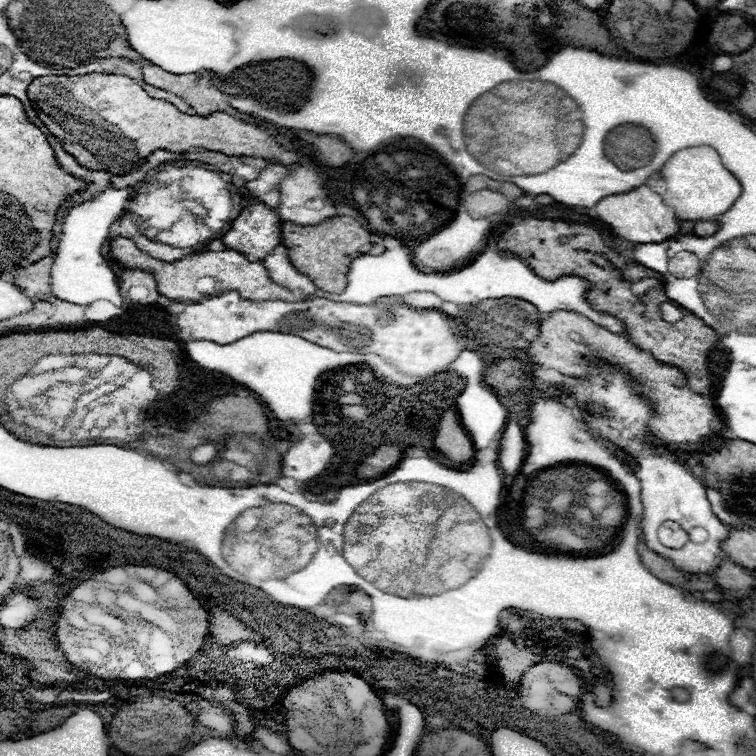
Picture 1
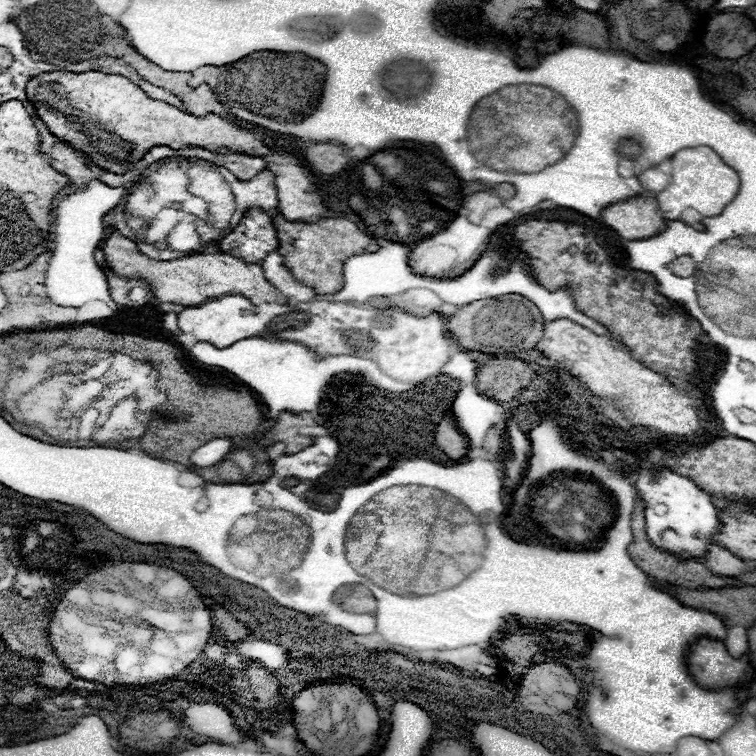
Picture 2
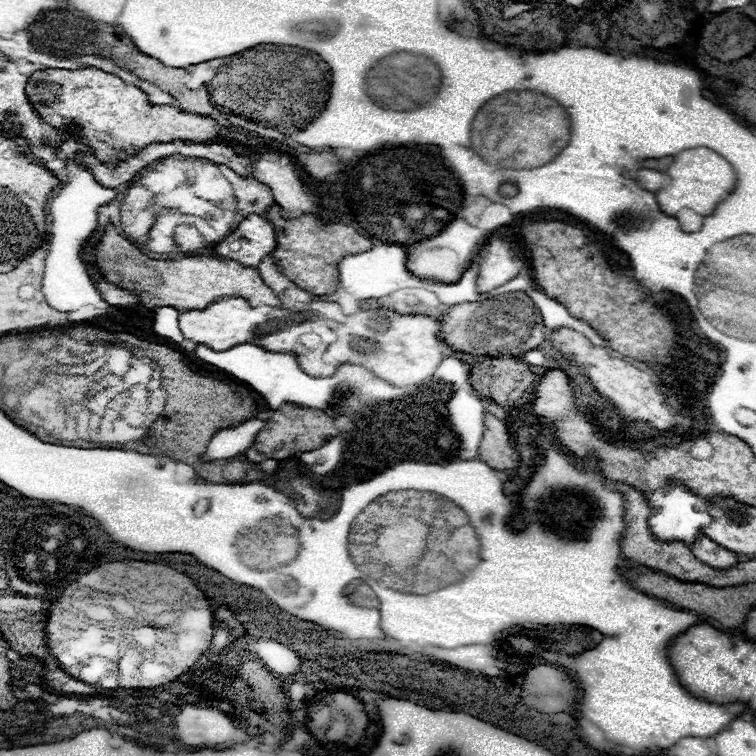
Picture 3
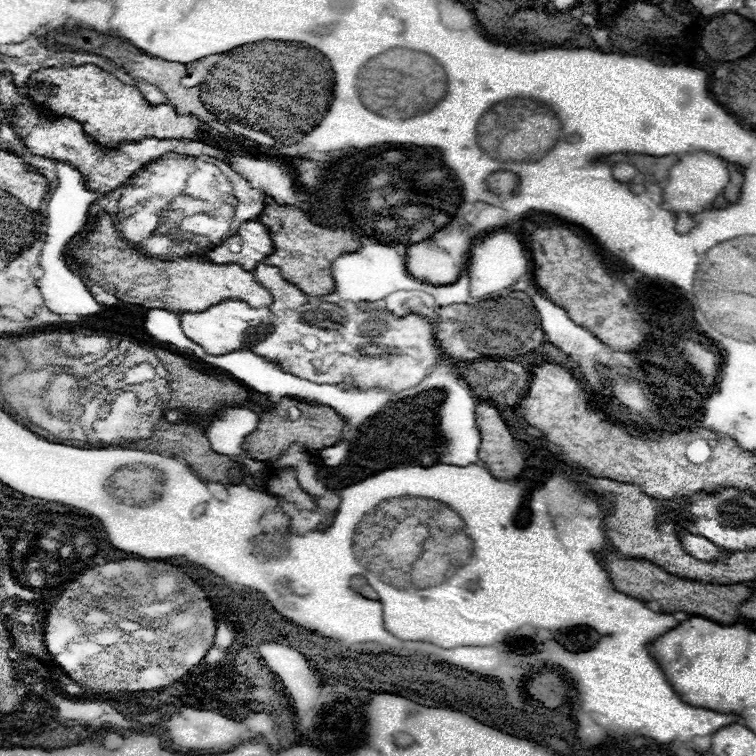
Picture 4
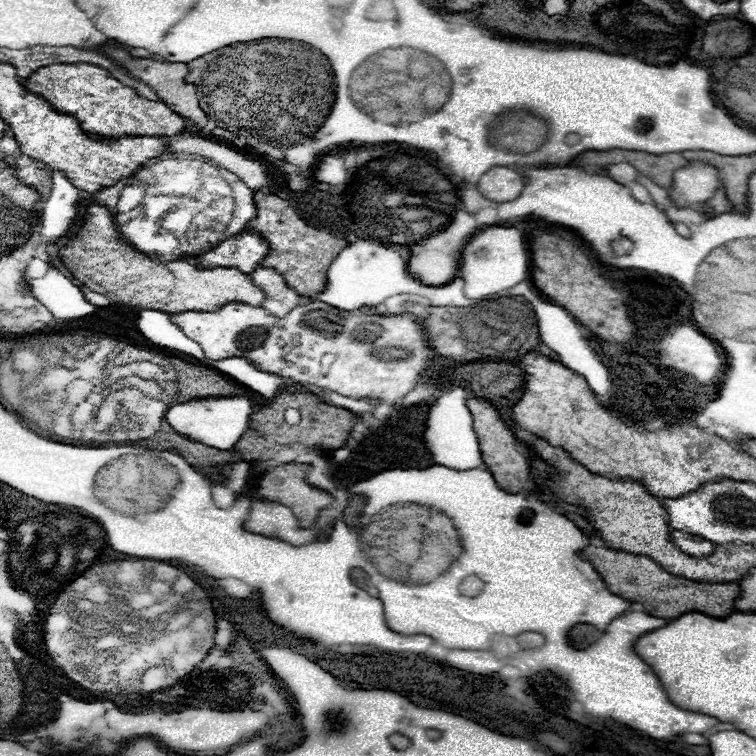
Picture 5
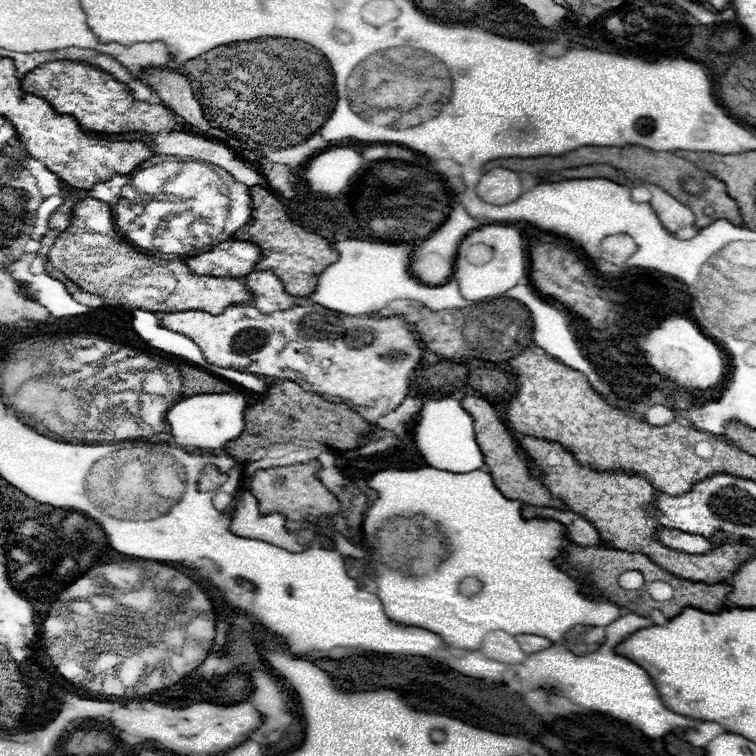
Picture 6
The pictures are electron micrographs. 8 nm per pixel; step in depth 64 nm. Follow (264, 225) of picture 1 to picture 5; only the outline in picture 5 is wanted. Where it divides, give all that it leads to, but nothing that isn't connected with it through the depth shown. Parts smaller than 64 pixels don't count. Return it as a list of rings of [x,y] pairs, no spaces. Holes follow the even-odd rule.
[[[242,230],[234,238],[220,242],[214,250],[196,258],[200,268],[238,268],[244,274],[250,274],[258,268],[266,256],[266,240],[256,232]]]

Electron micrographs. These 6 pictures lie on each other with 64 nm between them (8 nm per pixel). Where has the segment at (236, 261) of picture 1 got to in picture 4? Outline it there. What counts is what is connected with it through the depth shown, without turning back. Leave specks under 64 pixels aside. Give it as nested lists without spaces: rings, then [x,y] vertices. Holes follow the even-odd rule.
[[[100,212],[100,218],[94,218],[94,222],[96,228],[92,226],[88,236],[70,250],[70,256],[74,258],[82,278],[102,286],[124,304],[138,304],[144,308],[166,306],[166,310],[180,314],[186,310],[206,310],[214,306],[214,302],[222,302],[226,298],[242,298],[250,306],[268,306],[272,302],[270,292],[254,280],[254,272],[246,272],[238,264],[212,264],[208,260],[192,258],[162,262],[148,258],[116,234],[110,214]]]

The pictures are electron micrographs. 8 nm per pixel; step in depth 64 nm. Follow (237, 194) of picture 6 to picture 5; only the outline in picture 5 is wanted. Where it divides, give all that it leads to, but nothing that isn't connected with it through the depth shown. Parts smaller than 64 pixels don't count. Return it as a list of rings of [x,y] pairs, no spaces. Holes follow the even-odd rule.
[[[154,158],[152,162],[156,164],[140,168],[114,186],[100,188],[104,190],[104,204],[116,214],[118,230],[140,252],[200,256],[238,234],[256,216],[252,190],[232,172],[202,159],[158,160]],[[150,222],[154,222],[154,230],[148,228],[152,226]]]

